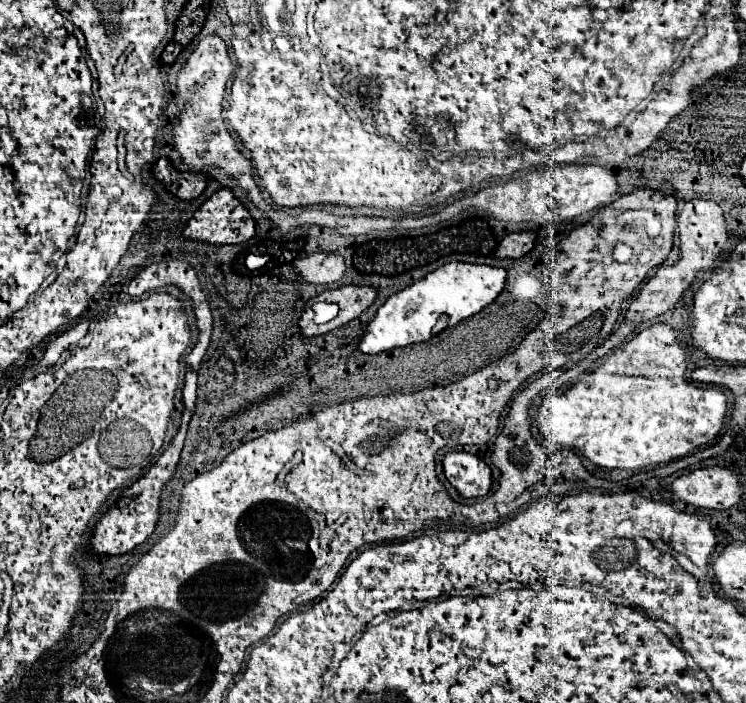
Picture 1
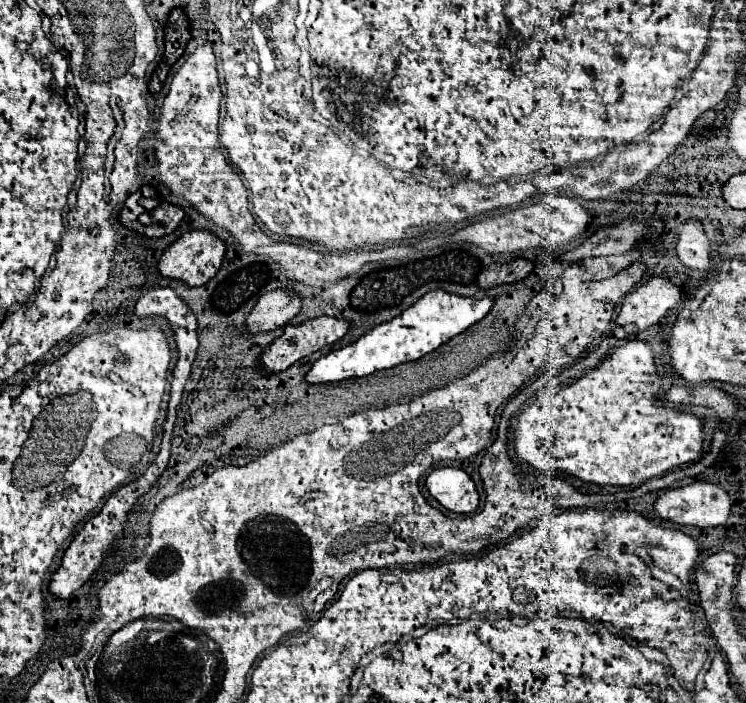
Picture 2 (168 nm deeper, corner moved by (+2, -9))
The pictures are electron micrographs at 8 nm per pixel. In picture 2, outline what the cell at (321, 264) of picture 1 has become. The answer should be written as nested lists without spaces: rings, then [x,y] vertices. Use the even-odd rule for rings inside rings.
[[[286,290],[266,292],[248,314],[242,336],[248,338],[258,332],[272,332],[276,328],[284,328],[300,312],[300,306],[302,298]]]

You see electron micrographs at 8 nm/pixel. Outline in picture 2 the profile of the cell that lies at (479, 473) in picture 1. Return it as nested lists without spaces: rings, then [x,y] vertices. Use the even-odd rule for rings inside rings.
[[[436,468],[426,478],[426,488],[446,510],[472,514],[478,508],[478,492],[472,478],[460,468]]]

